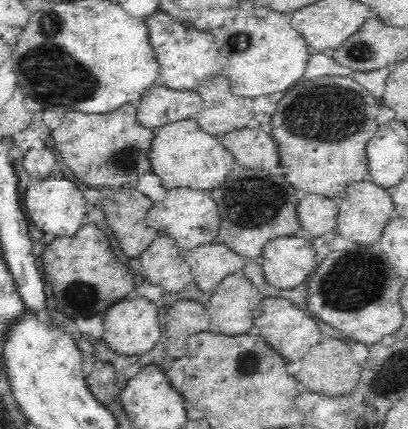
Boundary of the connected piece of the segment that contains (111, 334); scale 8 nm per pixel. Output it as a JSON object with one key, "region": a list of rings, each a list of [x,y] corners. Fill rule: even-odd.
{"region":[[[138,297],[131,301],[120,300],[106,309],[103,340],[108,347],[119,354],[138,355],[150,351],[162,337],[158,317],[160,317],[158,306],[156,303],[152,303],[148,297]]]}

